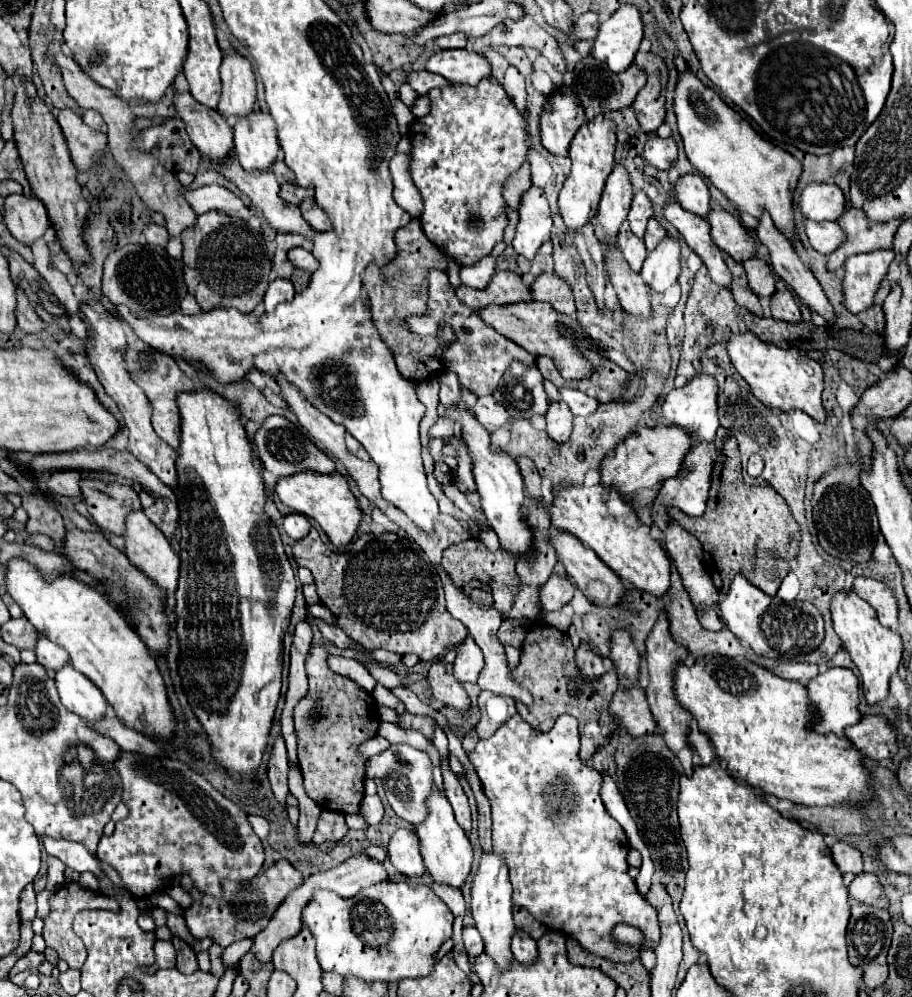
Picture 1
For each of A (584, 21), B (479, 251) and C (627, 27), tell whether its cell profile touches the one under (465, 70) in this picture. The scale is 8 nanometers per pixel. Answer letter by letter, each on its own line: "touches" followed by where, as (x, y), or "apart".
A: apart
B: touches (471, 85)
C: apart

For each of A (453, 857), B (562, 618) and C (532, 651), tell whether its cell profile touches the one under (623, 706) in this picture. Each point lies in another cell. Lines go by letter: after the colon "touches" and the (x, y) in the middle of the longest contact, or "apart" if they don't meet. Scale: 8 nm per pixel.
A: apart
B: apart
C: touches (610, 711)

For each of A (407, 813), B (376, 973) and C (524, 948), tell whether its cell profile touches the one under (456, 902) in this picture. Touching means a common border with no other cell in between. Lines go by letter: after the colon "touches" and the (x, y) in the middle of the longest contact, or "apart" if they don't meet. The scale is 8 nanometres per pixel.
A: apart
B: touches (442, 901)
C: apart

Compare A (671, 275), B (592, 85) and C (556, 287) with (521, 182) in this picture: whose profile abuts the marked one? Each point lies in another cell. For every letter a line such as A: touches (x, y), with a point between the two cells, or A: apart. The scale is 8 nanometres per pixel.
A: apart
B: apart
C: apart

